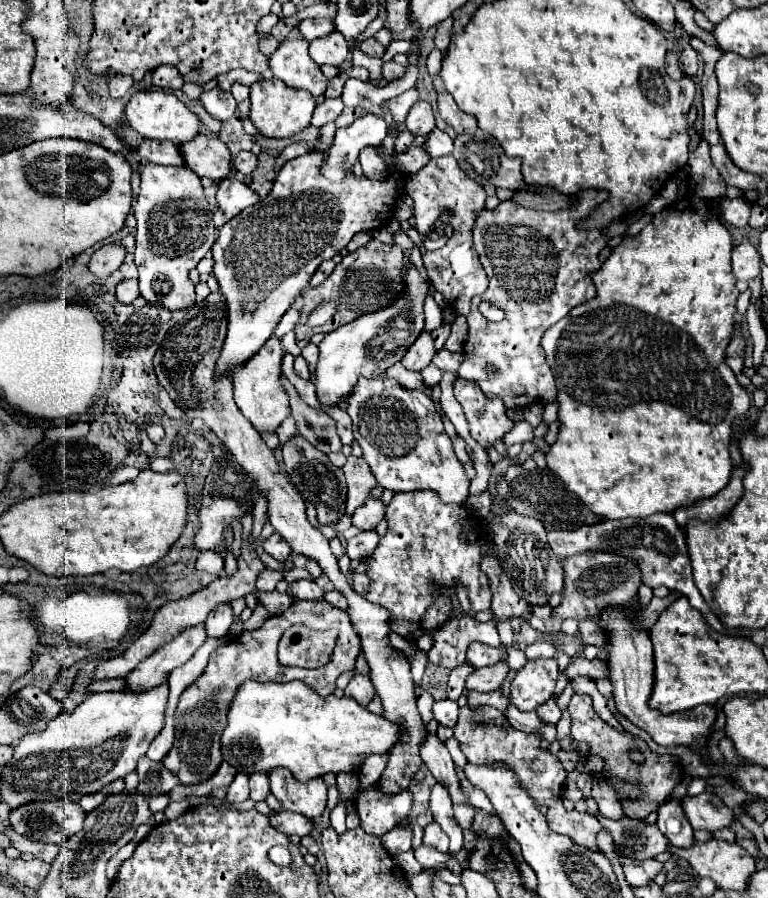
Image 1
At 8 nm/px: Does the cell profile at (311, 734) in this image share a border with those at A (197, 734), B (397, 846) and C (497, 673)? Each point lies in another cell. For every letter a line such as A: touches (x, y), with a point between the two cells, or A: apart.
A: touches (263, 681)
B: apart
C: apart

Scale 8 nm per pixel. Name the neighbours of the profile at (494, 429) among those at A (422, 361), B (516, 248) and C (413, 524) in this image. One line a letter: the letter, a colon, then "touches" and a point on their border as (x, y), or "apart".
A: apart
B: touches (483, 392)
C: apart

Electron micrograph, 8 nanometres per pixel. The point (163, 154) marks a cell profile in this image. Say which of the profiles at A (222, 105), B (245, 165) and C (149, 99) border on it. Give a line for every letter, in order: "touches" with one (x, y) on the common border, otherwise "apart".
A: apart
B: apart
C: touches (162, 140)

